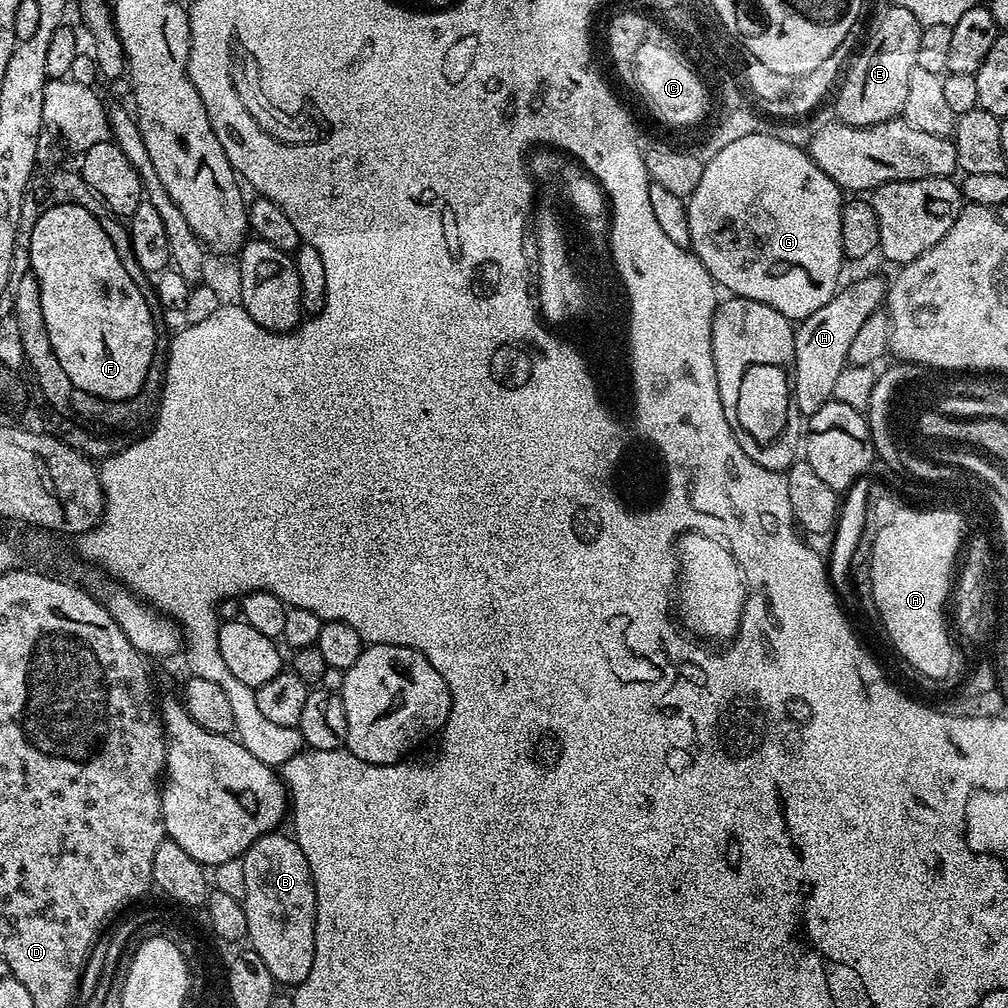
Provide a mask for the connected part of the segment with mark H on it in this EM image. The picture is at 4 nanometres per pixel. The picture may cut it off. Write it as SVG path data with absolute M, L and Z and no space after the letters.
M864 276L853 284L845 283L826 302L826 306L814 310L806 319L799 321L795 329L796 381L794 398L801 417L807 418L817 412L823 404L833 399L834 386L848 363L850 345L854 343L859 328L870 318L870 314L881 311L886 300L886 280L880 276Z

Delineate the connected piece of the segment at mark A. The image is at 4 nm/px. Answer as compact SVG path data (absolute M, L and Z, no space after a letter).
M900 506L894 518L882 530L878 530L877 536L870 540L870 545L872 545L872 604L878 610L878 620L888 620L888 624L882 628L886 640L896 640L896 644L900 644L900 652L904 652L904 656L908 656L908 660L912 660L916 668L924 672L932 672L932 676L940 676L940 672L948 668L948 640L944 640L944 624L940 624L940 600L944 600L944 584L948 584L948 564L952 564L952 552L956 548L956 532L966 532L965 518L949 506L915 507Z

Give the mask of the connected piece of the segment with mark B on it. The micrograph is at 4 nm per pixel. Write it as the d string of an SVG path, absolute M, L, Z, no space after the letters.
M280 830L266 833L244 853L246 896L242 903L251 951L266 962L277 985L295 986L305 980L310 966L314 966L316 891L306 854L302 854L296 839L282 833Z

